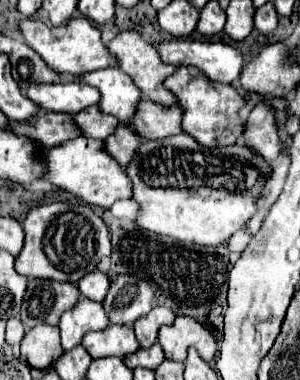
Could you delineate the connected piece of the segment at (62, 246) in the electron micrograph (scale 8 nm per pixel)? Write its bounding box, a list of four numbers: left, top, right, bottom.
[16,202,110,284]

